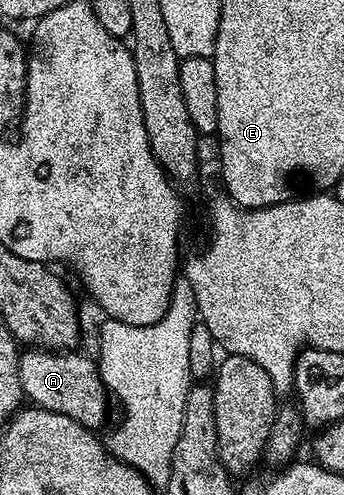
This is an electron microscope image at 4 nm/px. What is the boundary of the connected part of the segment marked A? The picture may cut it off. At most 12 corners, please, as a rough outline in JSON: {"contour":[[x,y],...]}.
{"contour":[[20,357],[29,404],[97,429],[110,395],[97,360]]}

